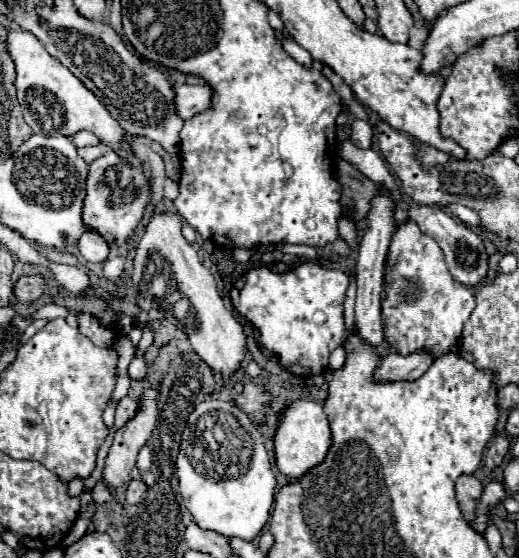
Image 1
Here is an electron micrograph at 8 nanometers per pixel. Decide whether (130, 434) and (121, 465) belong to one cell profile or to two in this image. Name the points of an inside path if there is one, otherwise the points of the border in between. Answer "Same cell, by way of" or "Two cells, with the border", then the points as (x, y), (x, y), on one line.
Same cell, by way of (130, 454)

